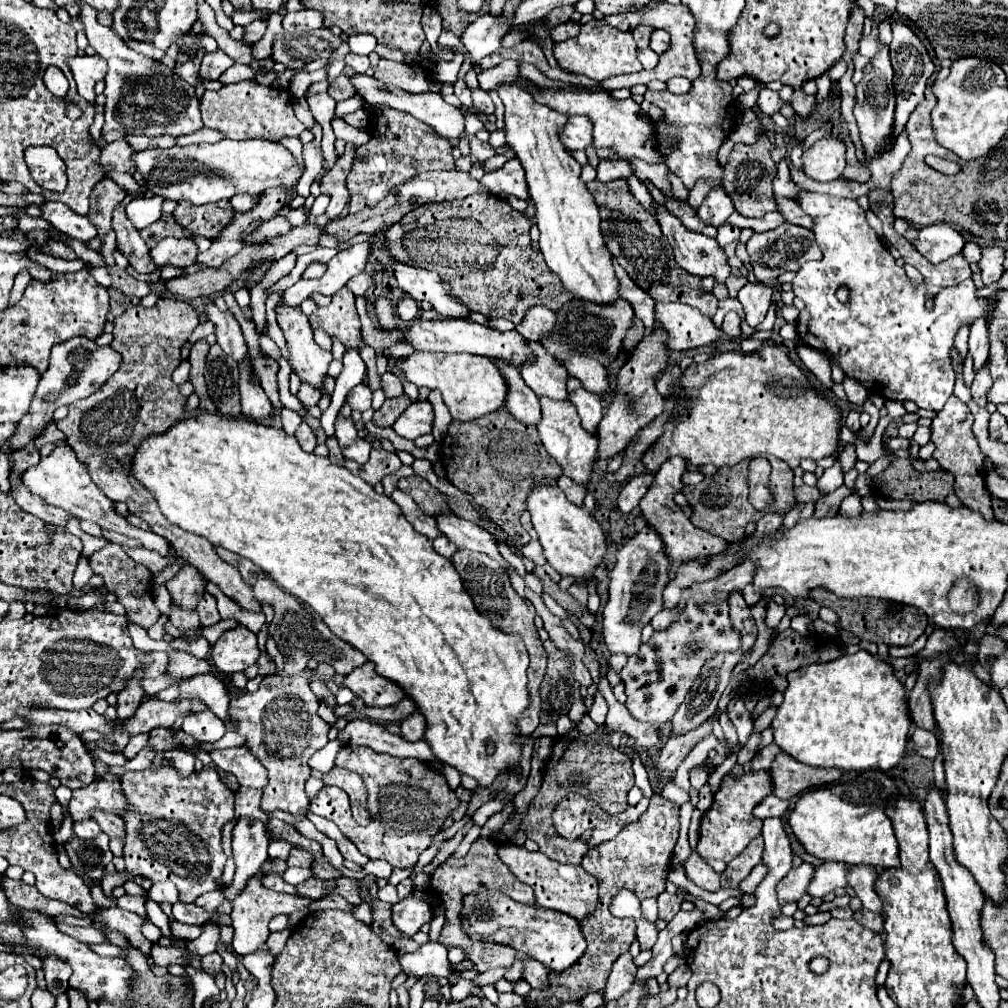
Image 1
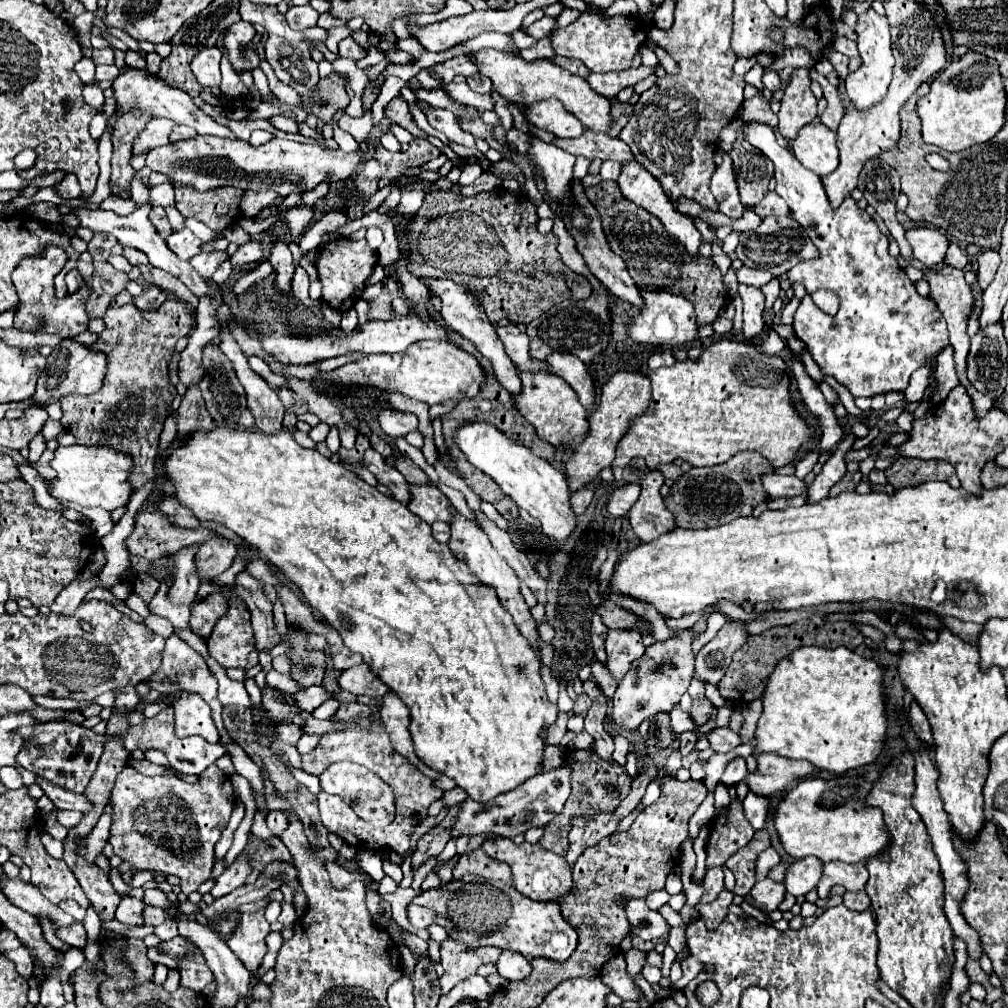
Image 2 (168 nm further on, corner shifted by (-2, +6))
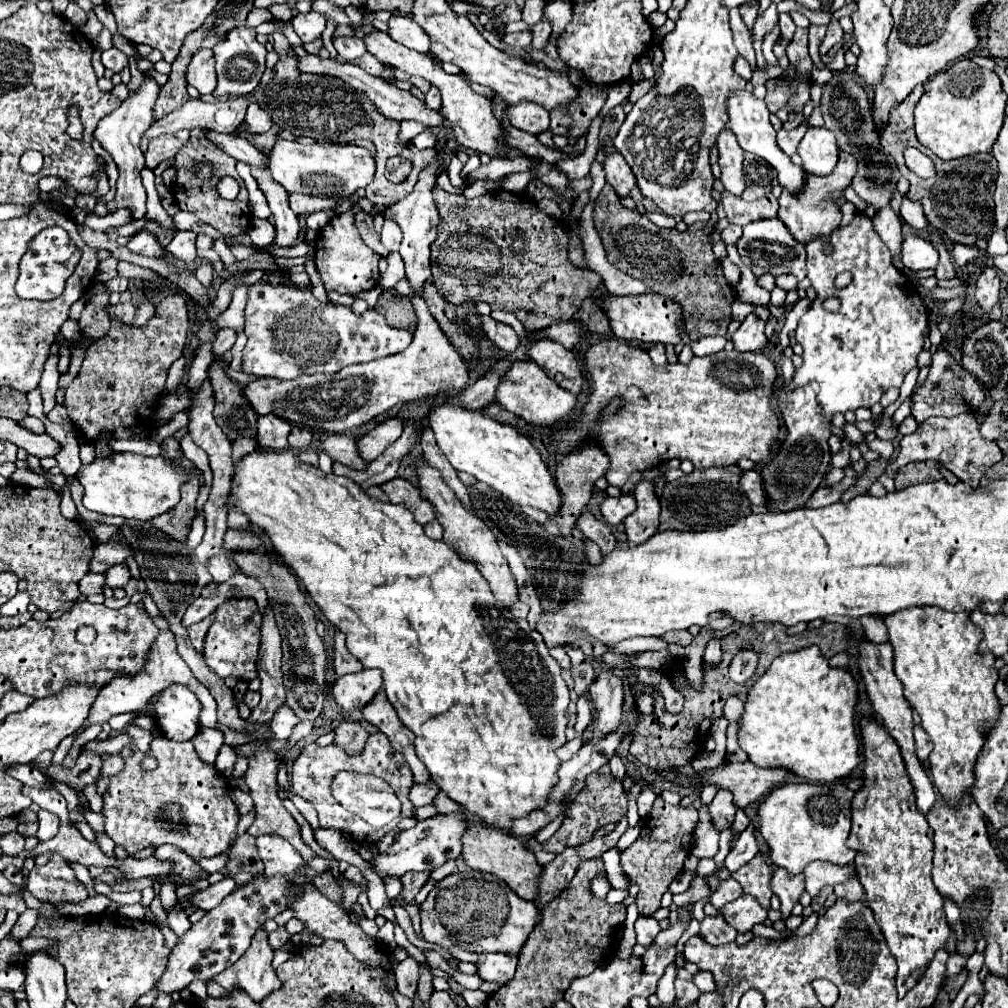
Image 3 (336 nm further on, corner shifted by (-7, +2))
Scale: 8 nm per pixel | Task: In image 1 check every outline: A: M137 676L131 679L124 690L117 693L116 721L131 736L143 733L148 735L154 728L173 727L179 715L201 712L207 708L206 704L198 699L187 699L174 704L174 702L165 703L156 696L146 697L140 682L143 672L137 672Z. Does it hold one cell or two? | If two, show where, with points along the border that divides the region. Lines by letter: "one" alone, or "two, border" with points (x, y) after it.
A: two, border (146, 697), (139, 703), (133, 715), (120, 723)

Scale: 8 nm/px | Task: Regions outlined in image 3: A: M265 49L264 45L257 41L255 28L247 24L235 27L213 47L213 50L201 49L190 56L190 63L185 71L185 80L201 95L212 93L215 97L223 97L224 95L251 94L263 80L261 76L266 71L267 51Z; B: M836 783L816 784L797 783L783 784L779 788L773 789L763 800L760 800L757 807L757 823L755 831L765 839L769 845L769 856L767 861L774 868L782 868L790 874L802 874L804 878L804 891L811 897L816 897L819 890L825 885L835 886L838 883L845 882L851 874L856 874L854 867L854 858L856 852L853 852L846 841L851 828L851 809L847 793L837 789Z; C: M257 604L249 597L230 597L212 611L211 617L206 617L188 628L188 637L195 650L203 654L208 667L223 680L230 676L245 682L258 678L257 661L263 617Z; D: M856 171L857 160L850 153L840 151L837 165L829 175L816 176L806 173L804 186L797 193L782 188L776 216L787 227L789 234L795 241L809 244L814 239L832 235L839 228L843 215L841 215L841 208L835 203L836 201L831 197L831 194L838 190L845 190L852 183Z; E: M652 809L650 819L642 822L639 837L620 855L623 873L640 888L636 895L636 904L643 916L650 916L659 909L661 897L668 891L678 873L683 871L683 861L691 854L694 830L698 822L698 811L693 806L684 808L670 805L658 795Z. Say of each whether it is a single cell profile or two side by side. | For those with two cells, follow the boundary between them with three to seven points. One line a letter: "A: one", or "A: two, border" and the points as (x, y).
A: two, border (212, 50), (216, 76), (216, 84), (212, 92)
B: two, border (852, 863), (840, 865), (827, 860), (815, 859), (802, 869), (802, 873)
C: two, border (211, 617), (213, 620), (203, 635), (202, 652)
D: one
E: one

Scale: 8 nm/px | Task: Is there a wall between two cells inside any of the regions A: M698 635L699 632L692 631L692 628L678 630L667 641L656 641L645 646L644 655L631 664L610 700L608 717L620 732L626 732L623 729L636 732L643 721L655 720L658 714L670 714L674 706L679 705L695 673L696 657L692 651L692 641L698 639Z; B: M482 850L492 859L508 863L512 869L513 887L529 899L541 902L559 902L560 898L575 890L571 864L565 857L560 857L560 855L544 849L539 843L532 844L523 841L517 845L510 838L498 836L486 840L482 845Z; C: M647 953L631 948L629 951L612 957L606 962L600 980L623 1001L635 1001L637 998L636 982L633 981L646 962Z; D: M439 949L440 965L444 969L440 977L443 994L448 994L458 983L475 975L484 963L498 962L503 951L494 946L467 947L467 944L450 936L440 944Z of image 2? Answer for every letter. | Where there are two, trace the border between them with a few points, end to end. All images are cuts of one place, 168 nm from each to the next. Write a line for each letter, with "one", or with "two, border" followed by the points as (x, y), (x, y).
A: one
B: one
C: two, border (622, 953), (625, 971), (632, 980)
D: one

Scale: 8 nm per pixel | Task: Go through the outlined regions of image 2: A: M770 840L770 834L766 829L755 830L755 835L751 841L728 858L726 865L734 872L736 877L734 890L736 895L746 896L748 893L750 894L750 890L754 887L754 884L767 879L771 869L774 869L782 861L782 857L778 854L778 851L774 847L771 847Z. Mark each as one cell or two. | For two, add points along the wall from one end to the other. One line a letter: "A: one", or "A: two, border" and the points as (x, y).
A: two, border (770, 847), (768, 846), (757, 855), (754, 864), (754, 877), (757, 881)

